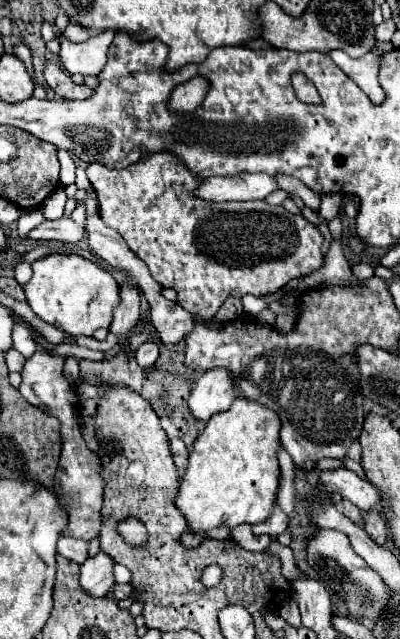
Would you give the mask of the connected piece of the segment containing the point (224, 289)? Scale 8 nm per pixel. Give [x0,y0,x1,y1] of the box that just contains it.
[87,155,323,319]

